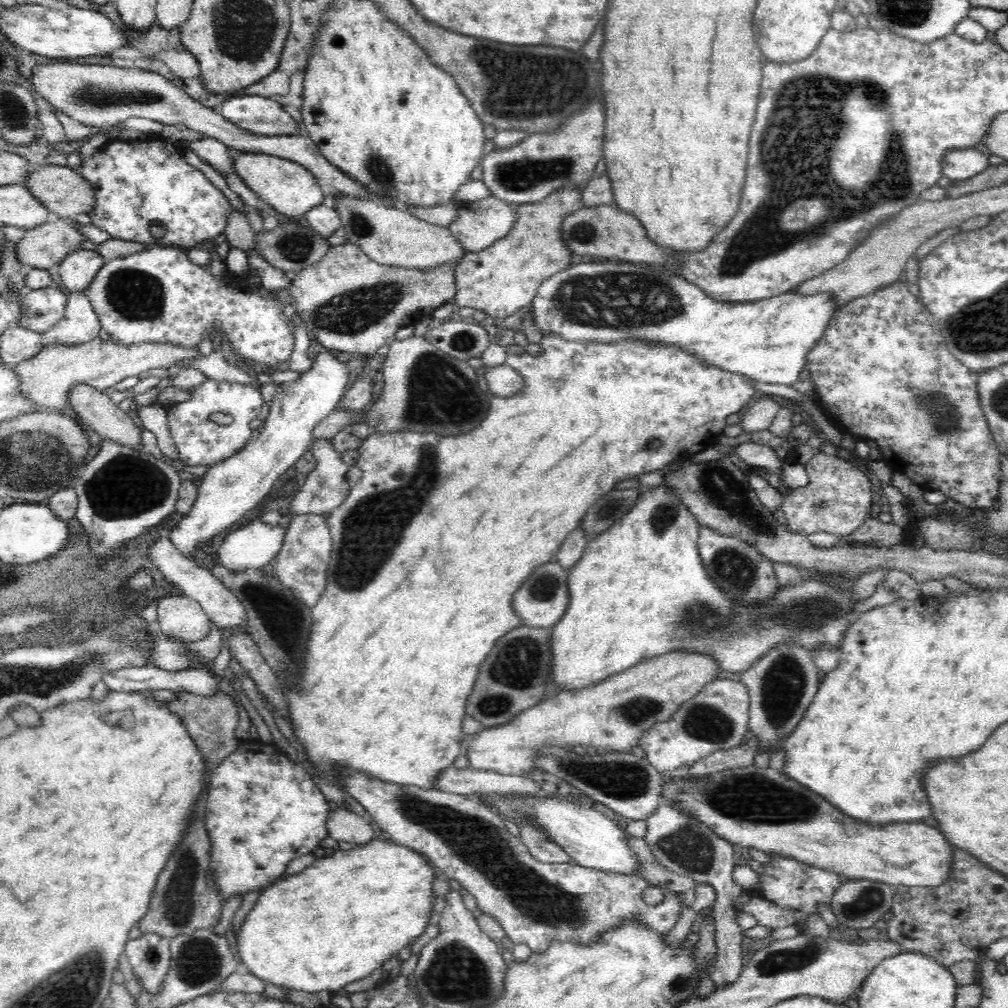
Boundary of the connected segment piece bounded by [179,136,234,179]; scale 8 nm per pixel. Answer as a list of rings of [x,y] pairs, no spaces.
[[[203,137],[194,141],[179,141],[180,148],[190,148],[202,160],[208,162],[213,174],[222,179],[234,172],[232,169],[232,157],[229,155],[228,147],[217,138]]]

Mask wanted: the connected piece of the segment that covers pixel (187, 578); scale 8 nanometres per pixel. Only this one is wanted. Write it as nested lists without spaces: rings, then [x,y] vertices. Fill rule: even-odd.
[[[168,536],[156,540],[156,544],[147,553],[150,561],[164,575],[163,577],[172,586],[176,586],[181,590],[182,594],[194,599],[219,629],[238,628],[238,626],[244,626],[246,624],[247,612],[242,601],[232,591],[228,590],[210,570],[197,566],[195,562],[182,556],[180,551],[171,543]]]

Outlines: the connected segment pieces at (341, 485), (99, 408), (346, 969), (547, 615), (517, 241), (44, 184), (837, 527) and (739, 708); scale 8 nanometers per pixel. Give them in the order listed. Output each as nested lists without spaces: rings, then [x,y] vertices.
[[[313,438],[311,445],[312,455],[317,463],[315,469],[307,474],[307,477],[302,484],[300,493],[292,496],[289,500],[288,506],[290,507],[289,513],[282,515],[278,525],[287,528],[290,520],[297,514],[322,514],[330,512],[334,507],[346,501],[348,494],[350,494],[350,484],[347,479],[347,472],[349,468],[341,459],[333,446],[330,439],[316,439]]]
[[[75,383],[67,394],[66,405],[69,406],[73,413],[76,413],[80,423],[92,428],[91,430],[98,433],[101,438],[139,450],[143,429],[134,424],[132,419],[126,415],[126,411],[122,411],[122,409],[118,408],[118,405],[112,403],[112,400],[104,391],[99,391],[86,383]]]
[[[374,840],[370,844],[358,845],[358,848],[337,850],[329,857],[316,858],[310,866],[301,872],[292,875],[285,874],[282,879],[275,882],[274,886],[270,886],[264,894],[257,898],[256,905],[246,916],[246,920],[240,928],[240,933],[236,936],[238,954],[242,959],[240,962],[250,969],[253,976],[262,979],[266,983],[271,982],[278,986],[305,990],[306,992],[320,992],[320,990],[340,992],[346,984],[370,976],[386,960],[390,960],[394,954],[398,954],[402,948],[410,946],[416,938],[420,938],[424,934],[426,926],[430,924],[430,916],[432,916],[432,900],[435,900],[432,893],[434,878],[436,878],[436,872],[430,866],[430,858],[426,860],[426,855],[415,851],[411,847],[400,846],[400,843],[394,844],[394,840],[390,842]]]
[[[558,562],[547,563],[538,566],[537,569],[526,578],[524,584],[513,598],[513,607],[518,617],[522,619],[522,624],[529,627],[548,628],[557,625],[565,616],[566,609],[569,608],[569,583],[568,569],[562,569]]]
[[[565,186],[546,198],[529,205],[520,205],[515,210],[515,224],[504,238],[493,242],[488,248],[478,252],[466,253],[457,263],[457,296],[452,300],[458,313],[465,308],[482,310],[488,317],[504,318],[510,316],[522,306],[529,306],[536,296],[538,287],[546,278],[554,276],[556,272],[562,272],[572,262],[573,250],[566,246],[562,238],[561,226],[566,216],[562,214],[574,213],[578,208],[584,209],[584,199],[578,186]]]
[[[60,165],[34,167],[27,175],[24,184],[31,196],[41,202],[53,215],[59,219],[73,219],[77,214],[88,213],[95,205],[92,188],[84,180],[78,170]]]
[[[819,452],[805,465],[805,470],[809,478],[807,486],[782,496],[782,520],[790,530],[806,535],[823,531],[843,538],[872,518],[872,484],[861,466]]]
[[[717,678],[684,702],[670,719],[651,726],[639,739],[639,747],[658,772],[677,772],[682,764],[691,767],[698,759],[717,750],[742,746],[749,728],[749,706],[749,692],[742,681]]]

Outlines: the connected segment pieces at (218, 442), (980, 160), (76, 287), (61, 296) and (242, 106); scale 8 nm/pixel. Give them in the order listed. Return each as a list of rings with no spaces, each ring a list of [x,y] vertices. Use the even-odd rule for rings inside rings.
[[[212,378],[204,380],[198,388],[190,390],[190,398],[178,404],[163,404],[166,409],[166,421],[170,428],[170,435],[180,454],[180,462],[186,466],[208,465],[209,467],[231,458],[245,448],[252,441],[250,422],[258,418],[263,403],[260,391],[252,385],[238,382],[218,381]],[[212,414],[228,414],[232,416],[232,424],[216,424]]]
[[[956,149],[944,158],[942,174],[952,181],[968,180],[988,167],[988,155],[978,150]]]
[[[78,249],[67,254],[59,262],[61,284],[70,291],[86,291],[104,262],[106,260],[94,250]]]
[[[54,286],[30,290],[24,295],[24,316],[15,322],[35,333],[46,332],[62,320],[67,300],[67,293]]]
[[[247,93],[231,96],[217,107],[236,126],[261,135],[300,135],[298,123],[273,97]]]

